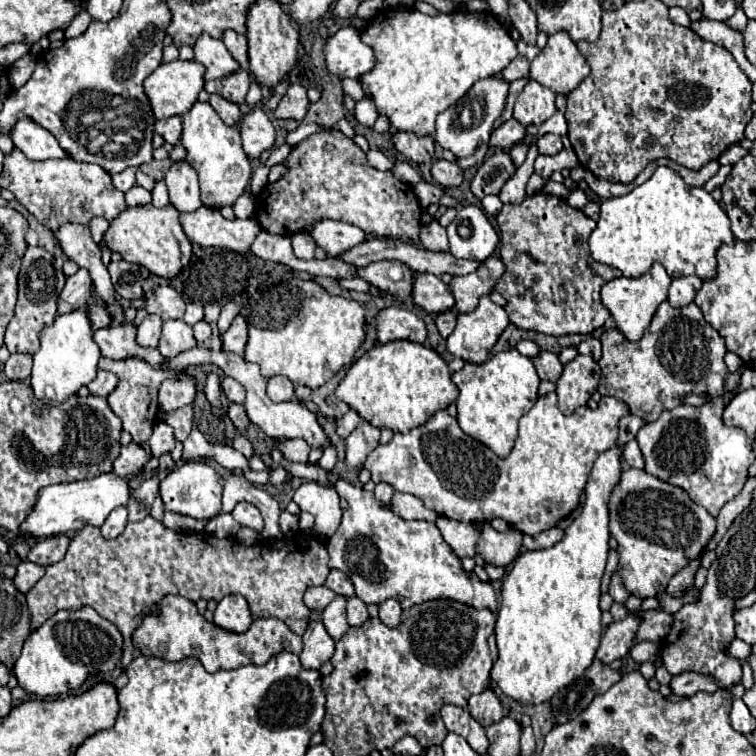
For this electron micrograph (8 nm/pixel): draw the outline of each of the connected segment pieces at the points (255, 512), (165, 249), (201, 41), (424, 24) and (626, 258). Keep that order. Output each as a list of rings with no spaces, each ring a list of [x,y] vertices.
[[[239,502],[235,506],[235,510],[231,512],[231,516],[241,524],[241,526],[247,526],[247,528],[253,528],[257,532],[263,530],[263,518],[261,518],[261,512],[257,506],[249,504],[249,502]]]
[[[147,204],[139,208],[127,208],[109,224],[103,244],[109,246],[111,252],[119,252],[123,260],[139,264],[161,278],[175,278],[175,274],[179,274],[179,270],[183,270],[183,266],[187,266],[191,260],[191,242],[185,236],[179,224],[179,212],[173,206],[155,208],[153,204]]]
[[[201,34],[193,46],[193,60],[205,66],[205,80],[215,80],[233,74],[239,70],[239,64],[235,58],[231,58],[225,44],[217,38],[211,38],[209,34]]]
[[[387,8],[361,32],[361,40],[375,54],[375,66],[359,78],[365,94],[373,100],[377,112],[389,118],[389,124],[395,130],[413,132],[417,136],[431,136],[435,132],[435,118],[439,112],[447,110],[463,94],[467,94],[479,78],[499,74],[517,56],[517,46],[509,32],[489,12],[451,12],[427,16],[415,8]]]
[[[659,166],[655,174],[647,182],[637,186],[633,192],[601,202],[599,222],[589,238],[589,248],[591,248],[591,256],[597,262],[621,270],[623,276],[627,278],[639,278],[641,274],[651,270],[653,262],[659,262],[663,264],[663,268],[671,278],[695,274],[701,280],[711,280],[715,278],[715,270],[717,270],[719,246],[731,242],[735,242],[735,236],[731,232],[731,222],[727,214],[721,210],[721,206],[713,200],[713,196],[703,188],[685,184],[675,170],[667,166]]]

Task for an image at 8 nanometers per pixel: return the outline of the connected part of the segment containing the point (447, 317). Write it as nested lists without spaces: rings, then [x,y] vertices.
[[[447,310],[447,312],[441,312],[437,318],[435,318],[435,324],[437,324],[437,328],[439,328],[439,334],[441,334],[441,338],[447,338],[451,332],[453,332],[453,328],[455,328],[455,312],[451,312],[451,310]]]

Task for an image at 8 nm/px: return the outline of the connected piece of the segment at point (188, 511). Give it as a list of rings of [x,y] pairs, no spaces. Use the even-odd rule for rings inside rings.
[[[185,462],[181,468],[171,470],[159,486],[159,494],[165,502],[165,510],[179,512],[191,518],[213,518],[221,512],[221,494],[223,484],[217,476],[217,472],[205,464],[205,462]]]

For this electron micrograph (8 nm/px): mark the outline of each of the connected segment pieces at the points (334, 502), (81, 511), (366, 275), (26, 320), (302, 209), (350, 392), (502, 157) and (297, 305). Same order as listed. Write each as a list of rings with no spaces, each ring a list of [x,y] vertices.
[[[303,482],[295,490],[295,504],[315,516],[313,530],[321,542],[327,542],[331,534],[335,534],[343,510],[339,506],[339,494],[331,486],[319,482]]]
[[[99,474],[91,480],[71,482],[71,484],[53,484],[39,490],[39,498],[31,510],[31,514],[21,522],[19,532],[21,538],[49,538],[57,534],[77,532],[83,526],[101,526],[109,512],[117,506],[125,506],[129,500],[129,486],[123,478],[115,474]]]
[[[383,260],[369,264],[359,270],[359,276],[367,280],[371,286],[385,290],[393,296],[407,298],[413,292],[413,274],[411,270],[397,260]]]
[[[29,246],[19,270],[19,300],[15,306],[15,318],[5,332],[5,346],[11,354],[35,354],[35,350],[39,350],[39,334],[43,326],[51,326],[57,316],[57,298],[63,284],[65,276],[61,270],[57,270],[53,254],[49,254],[45,248]]]
[[[333,128],[329,132],[311,134],[301,144],[293,146],[293,152],[285,160],[289,172],[277,180],[273,186],[265,186],[263,194],[255,198],[255,218],[259,226],[271,234],[293,236],[297,232],[311,232],[311,226],[321,220],[343,220],[367,234],[379,238],[405,238],[413,244],[419,244],[421,230],[421,204],[413,192],[411,184],[395,180],[393,172],[379,172],[367,164],[365,152],[357,148],[351,138]]]
[[[395,340],[377,344],[365,352],[347,370],[347,376],[337,386],[335,396],[377,428],[409,432],[411,428],[427,422],[427,418],[437,410],[445,410],[455,402],[459,388],[451,380],[447,362],[433,348],[409,340]]]
[[[495,150],[483,160],[477,174],[471,180],[471,192],[481,200],[487,194],[499,194],[503,184],[513,178],[517,166],[513,164],[507,150]]]
[[[297,276],[265,286],[259,292],[259,298],[251,302],[245,318],[249,324],[249,342],[245,348],[245,360],[259,364],[263,378],[283,374],[293,384],[303,384],[309,388],[323,386],[341,368],[349,366],[355,358],[355,352],[365,340],[365,308],[359,302],[343,296],[333,296],[321,284]]]

